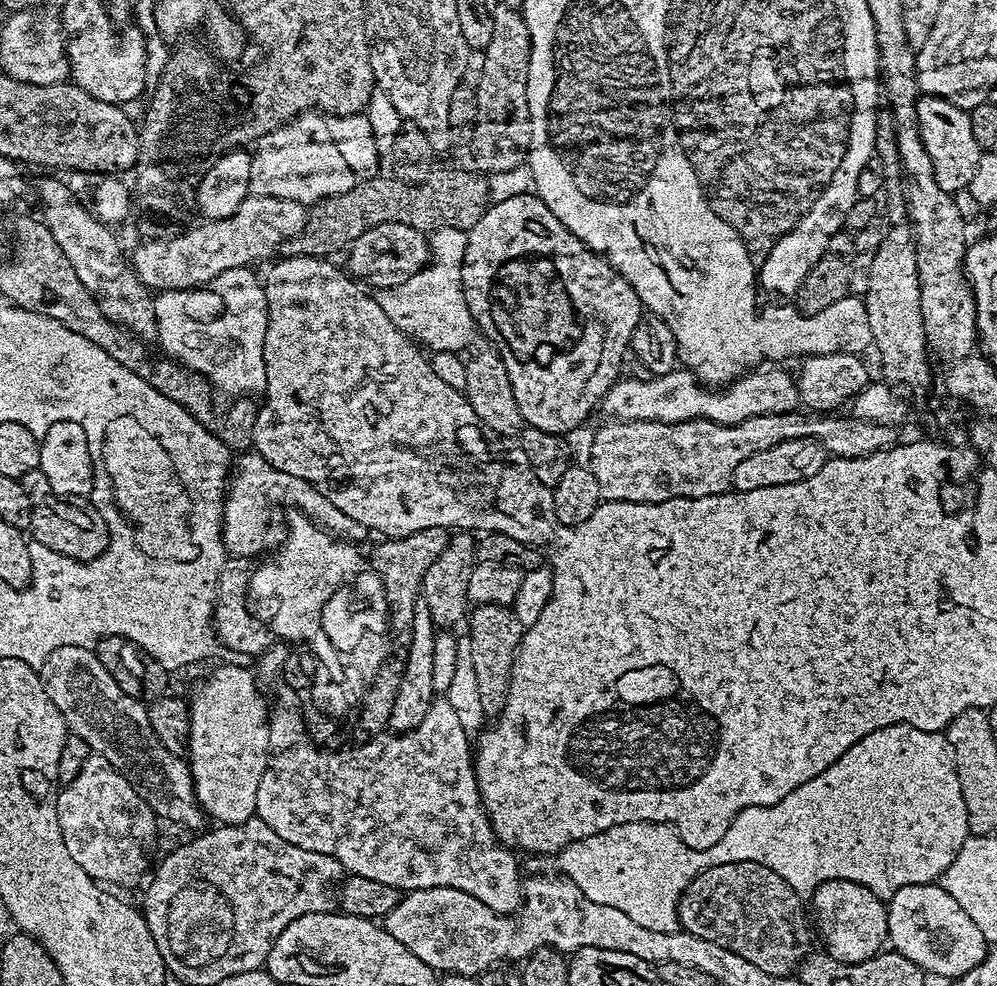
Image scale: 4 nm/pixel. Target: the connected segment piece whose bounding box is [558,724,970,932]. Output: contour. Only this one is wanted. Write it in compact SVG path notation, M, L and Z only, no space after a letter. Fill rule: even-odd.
M895 724L886 726L882 730L874 730L874 734L866 734L866 738L854 742L854 746L850 746L850 750L846 750L846 754L842 754L842 758L838 758L838 762L834 762L834 766L826 766L826 770L822 770L822 774L818 774L818 778L810 778L810 782L800 784L793 792L786 794L786 798L782 798L782 802L778 802L774 806L750 806L746 810L742 810L734 818L734 822L730 822L726 834L722 834L718 843L706 850L686 846L680 833L671 824L626 822L566 846L558 853L558 860L560 860L559 871L568 879L573 880L578 886L578 890L582 890L582 894L586 894L586 898L590 898L602 906L614 906L614 910L622 910L622 914L634 918L634 922L646 926L646 930L674 932L680 928L680 896L686 891L694 877L710 866L718 866L726 862L746 862L747 860L758 862L762 866L770 866L774 870L774 874L781 876L801 898L811 897L813 892L818 890L818 886L824 882L830 882L831 879L848 879L850 882L868 887L876 896L890 898L895 892L902 890L902 886L930 884L939 881L944 871L954 862L969 835L966 802L962 798L962 786L958 782L958 774L952 761L952 750L948 746L947 735L944 732L918 730L909 724Z

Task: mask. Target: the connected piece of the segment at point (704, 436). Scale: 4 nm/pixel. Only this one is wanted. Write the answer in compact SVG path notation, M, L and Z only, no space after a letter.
M804 410L782 414L762 414L737 424L709 420L686 420L668 424L658 420L617 420L604 424L592 440L590 467L598 478L604 500L626 502L666 502L670 498L706 498L732 488L732 475L750 454L770 450L783 440L819 440L825 453L833 457L862 458L897 443L896 428L871 424L867 420L838 420L834 414L809 414Z

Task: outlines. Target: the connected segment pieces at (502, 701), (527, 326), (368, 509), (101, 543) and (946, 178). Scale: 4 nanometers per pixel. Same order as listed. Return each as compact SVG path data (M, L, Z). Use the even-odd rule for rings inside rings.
M478 604L467 617L466 639L472 648L474 673L478 682L478 694L482 700L485 717L495 718L504 711L508 703L508 686L512 683L512 667L520 639L524 636L522 622L518 622L515 611L502 604Z
M531 191L507 198L506 201L489 203L479 222L474 227L467 229L466 239L468 245L462 262L464 297L475 327L479 331L481 328L488 335L487 343L500 353L502 362L506 366L506 374L510 374L514 402L518 402L518 410L522 414L525 425L547 432L569 434L568 432L574 431L595 408L599 409L603 405L604 395L613 388L617 380L621 379L620 363L624 360L624 352L626 356L629 351L634 326L638 326L642 315L642 305L638 294L632 289L630 282L626 282L626 278L622 278L603 256L593 252L574 233L566 230L566 226L562 226L562 222L558 222L558 218L554 218L552 211L540 201L539 196Z
M289 256L277 259L277 264L268 272L268 280L263 281L266 302L268 303L268 325L266 326L266 342L264 343L264 404L256 409L256 421L252 431L252 448L274 470L282 470L286 474L294 474L296 478L309 480L318 491L338 510L342 510L352 519L353 525L373 528L384 538L409 536L418 534L418 530L431 528L447 528L449 530L471 530L476 534L501 532L518 542L529 546L551 545L556 539L562 525L558 522L558 514L554 514L554 498L552 489L546 487L534 474L530 462L526 459L526 450L522 450L519 439L502 436L497 437L480 423L478 414L470 406L468 397L459 387L456 388L448 380L443 380L432 369L432 364L423 356L421 345L406 335L390 317L386 310L378 306L375 295L371 291L363 292L361 285L343 267L335 268L331 259L323 256ZM500 443L500 468L488 468L492 464L492 447Z
M39 468L30 470L25 476L19 477L20 485L26 490L32 507L31 535L39 543L50 550L58 550L60 554L66 554L75 560L93 560L101 556L108 549L108 524L104 520L103 511L92 502L81 502L76 498L59 496L50 486L46 474L42 474Z
M921 95L916 101L916 121L922 146L930 156L930 166L934 168L938 186L953 194L963 193L970 178L974 178L974 170L978 170L978 158L981 154L974 133L970 130L968 112L937 96Z

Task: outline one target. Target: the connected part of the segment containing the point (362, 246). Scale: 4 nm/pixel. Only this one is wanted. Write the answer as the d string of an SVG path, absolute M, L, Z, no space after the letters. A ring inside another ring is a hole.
M382 222L362 234L350 246L346 268L357 281L369 280L373 289L397 288L430 263L430 240L425 233L402 222Z

